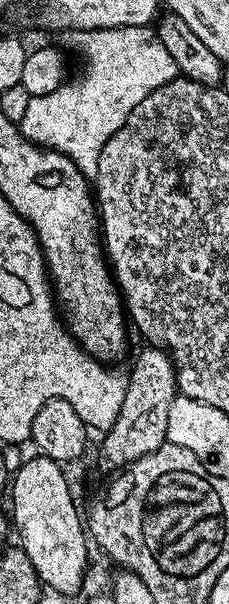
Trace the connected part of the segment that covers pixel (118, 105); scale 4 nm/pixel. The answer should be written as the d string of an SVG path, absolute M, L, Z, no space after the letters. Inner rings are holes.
M147 25L122 29L74 30L70 37L76 44L76 51L85 56L85 66L82 67L81 74L74 81L69 79L62 82L61 87L55 91L30 96L19 128L21 134L36 145L54 149L57 153L66 153L83 176L93 179L96 178L99 155L107 139L111 139L111 135L115 135L115 131L123 127L127 115L131 115L131 111L135 111L135 107L139 107L139 103L147 99L151 91L163 87L178 76L177 64L175 59L171 59L167 47L163 47L157 32Z

